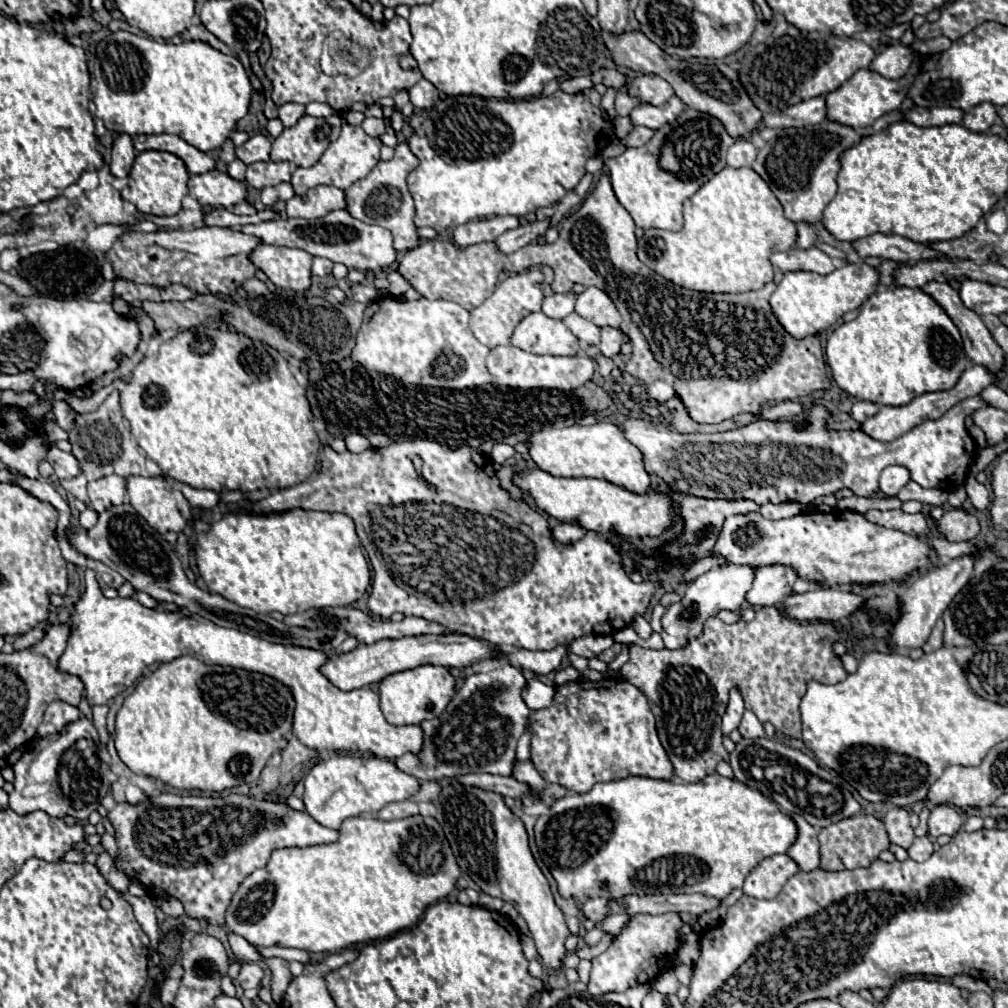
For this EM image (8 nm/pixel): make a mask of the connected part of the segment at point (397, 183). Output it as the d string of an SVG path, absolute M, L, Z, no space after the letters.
M398 143L396 145L396 155L390 161L380 161L364 179L356 181L348 191L346 191L346 211L372 225L380 225L392 231L394 237L394 249L404 253L408 249L418 247L420 239L416 235L416 225L414 225L414 201L412 195L406 187L406 177L408 173L418 165L418 159L412 155L408 143Z

